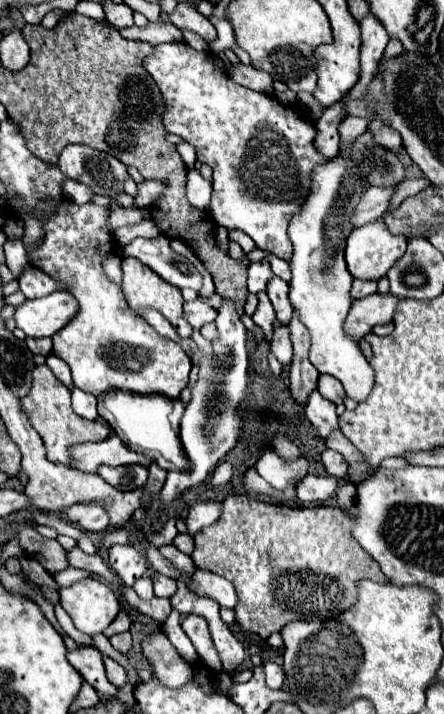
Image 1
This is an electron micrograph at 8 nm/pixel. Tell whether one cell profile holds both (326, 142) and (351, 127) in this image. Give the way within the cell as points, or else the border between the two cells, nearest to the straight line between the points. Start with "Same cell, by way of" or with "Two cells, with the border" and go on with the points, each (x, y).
Two cells, with the border (340, 153), (340, 134), (338, 131), (338, 127), (339, 124), (342, 122), (342, 119), (344, 119), (344, 117), (346, 117), (347, 115)

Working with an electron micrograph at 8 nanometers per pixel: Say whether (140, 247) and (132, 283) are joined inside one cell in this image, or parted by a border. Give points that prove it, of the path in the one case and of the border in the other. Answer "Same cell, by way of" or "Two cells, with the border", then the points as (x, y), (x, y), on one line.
Two cells, with the border (122, 257), (137, 258), (141, 264), (150, 268), (165, 282), (180, 289)

